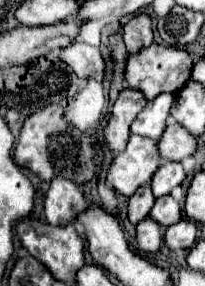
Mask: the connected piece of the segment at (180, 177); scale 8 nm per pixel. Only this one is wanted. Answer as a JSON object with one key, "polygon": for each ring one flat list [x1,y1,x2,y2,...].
{"polygon":[[163,162,153,176,153,184,151,184,153,194,157,198,165,196,165,194,171,194,171,190,175,186,181,186,185,178,187,178,187,174,185,174,181,162]]}

